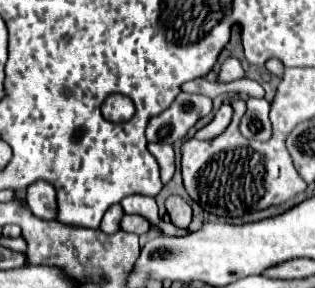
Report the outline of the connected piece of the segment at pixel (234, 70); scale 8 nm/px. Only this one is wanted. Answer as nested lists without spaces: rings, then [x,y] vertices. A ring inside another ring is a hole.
[[[227,58],[221,66],[221,74],[219,74],[219,80],[221,82],[231,82],[231,80],[237,80],[237,78],[245,78],[245,70],[241,66],[241,62],[237,58]]]

